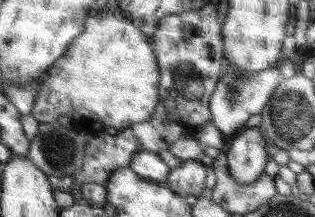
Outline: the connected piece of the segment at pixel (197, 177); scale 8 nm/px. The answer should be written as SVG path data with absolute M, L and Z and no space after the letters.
M205 159L182 160L179 167L170 170L165 185L180 196L203 196L208 170L208 161Z

